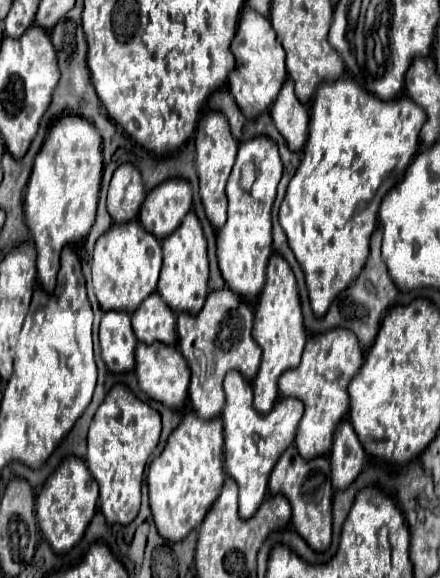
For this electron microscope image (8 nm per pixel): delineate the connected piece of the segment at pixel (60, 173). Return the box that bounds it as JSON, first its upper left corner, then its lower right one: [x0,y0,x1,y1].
[24,115,102,289]

